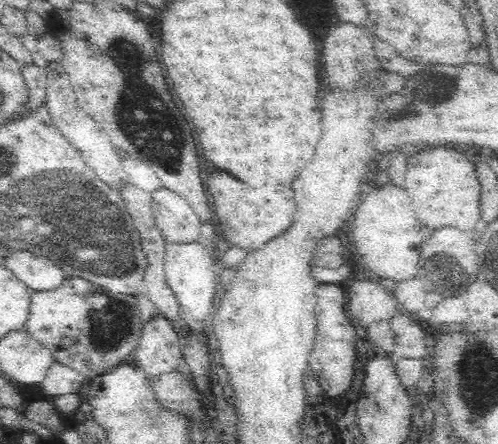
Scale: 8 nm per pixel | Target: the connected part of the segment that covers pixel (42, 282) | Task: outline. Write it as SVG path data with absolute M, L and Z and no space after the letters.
M12 250L12 254L8 254L2 260L2 264L18 280L22 280L22 284L26 284L28 288L32 288L36 292L52 290L52 288L60 286L60 282L66 276L52 260L34 256L30 252L20 252L20 250Z

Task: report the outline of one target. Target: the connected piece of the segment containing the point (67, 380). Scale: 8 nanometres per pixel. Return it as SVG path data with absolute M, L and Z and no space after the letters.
M54 363L47 370L44 380L40 383L42 390L53 398L58 395L77 394L80 395L84 384L88 382L83 374L75 368Z

